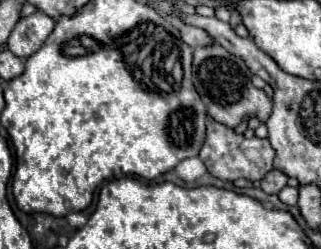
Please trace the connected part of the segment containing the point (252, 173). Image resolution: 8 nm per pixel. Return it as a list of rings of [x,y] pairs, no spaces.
[[[214,119],[206,123],[206,137],[198,157],[206,165],[208,173],[222,181],[234,181],[240,177],[246,177],[250,181],[260,181],[268,171],[274,169],[272,165],[274,151],[268,139],[258,139],[258,137],[248,139],[242,133],[236,133],[232,127],[224,127],[222,123],[216,123]]]

